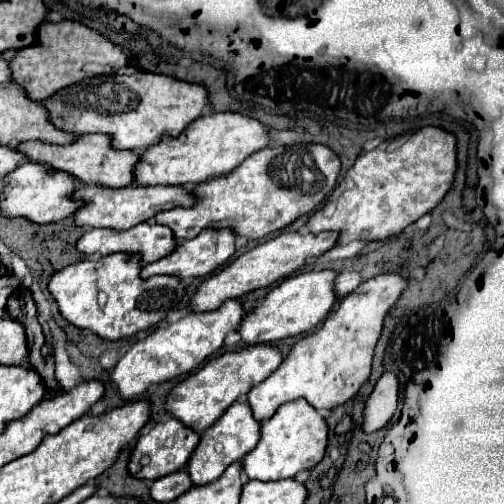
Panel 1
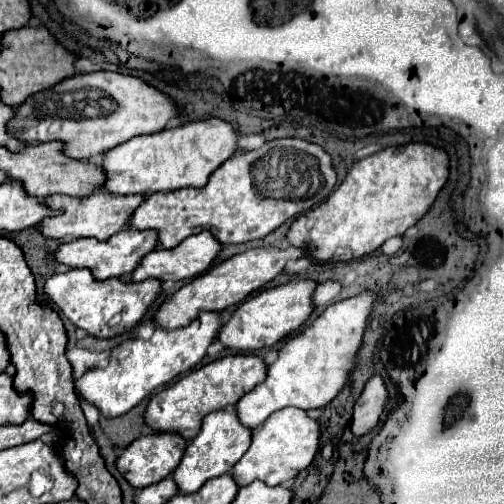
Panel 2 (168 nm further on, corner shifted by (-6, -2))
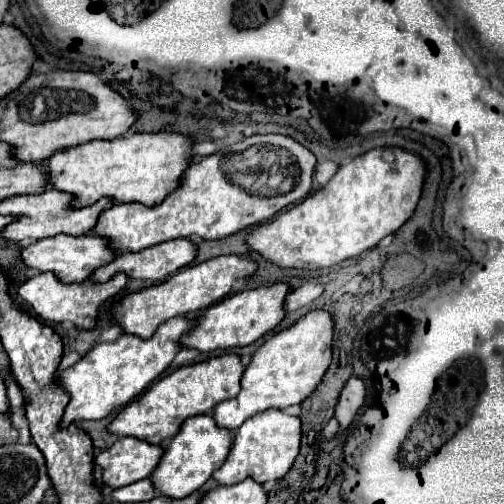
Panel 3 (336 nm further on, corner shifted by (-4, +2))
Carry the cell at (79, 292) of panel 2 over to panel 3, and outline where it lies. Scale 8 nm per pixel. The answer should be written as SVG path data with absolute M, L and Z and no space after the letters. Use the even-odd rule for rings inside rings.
M40 273L28 281L24 281L18 287L18 297L24 299L28 303L28 307L34 309L34 313L46 321L70 321L78 327L84 329L92 329L96 325L96 317L100 307L110 301L120 289L124 289L124 285L128 283L128 277L124 273L116 273L110 281L106 283L90 283L90 281L82 281L82 283L74 283L74 285L62 285L60 281L54 281L52 273Z

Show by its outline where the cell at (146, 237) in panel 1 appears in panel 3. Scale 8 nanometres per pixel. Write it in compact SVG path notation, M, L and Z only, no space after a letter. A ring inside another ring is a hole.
M94 233L90 235L82 235L82 237L70 237L70 235L56 235L56 237L48 237L48 239L40 239L32 245L26 245L20 251L22 263L30 269L38 269L42 273L52 271L56 275L58 281L62 283L82 283L88 279L88 275L106 265L108 261L112 261L116 257L116 253L110 249L108 241L104 237L98 237Z

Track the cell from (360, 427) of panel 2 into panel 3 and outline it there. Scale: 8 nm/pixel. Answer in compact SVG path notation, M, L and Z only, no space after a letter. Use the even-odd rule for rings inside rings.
M350 377L342 387L338 403L334 407L334 417L338 419L340 429L348 429L362 403L364 403L364 383L358 377Z

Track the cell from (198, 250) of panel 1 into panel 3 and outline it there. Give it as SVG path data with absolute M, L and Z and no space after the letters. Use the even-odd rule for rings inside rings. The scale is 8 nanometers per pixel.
M174 239L174 241L166 241L166 243L158 243L158 245L152 245L152 247L146 247L142 251L136 251L136 253L122 253L122 255L116 255L110 263L98 267L90 277L88 281L96 281L96 283L102 283L102 281L108 281L114 273L118 271L124 271L130 279L142 279L142 281L160 281L172 273L176 273L178 269L190 265L190 261L196 257L196 245L190 241L190 239Z

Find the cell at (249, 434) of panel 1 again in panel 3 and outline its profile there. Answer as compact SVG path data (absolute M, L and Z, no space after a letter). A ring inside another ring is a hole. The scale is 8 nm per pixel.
M196 415L186 419L180 425L178 435L172 437L170 443L164 447L162 459L150 475L154 489L160 495L174 497L174 499L180 499L198 491L212 477L212 473L218 467L222 467L222 463L226 461L230 451L230 439L232 439L230 431L218 427L210 415Z

